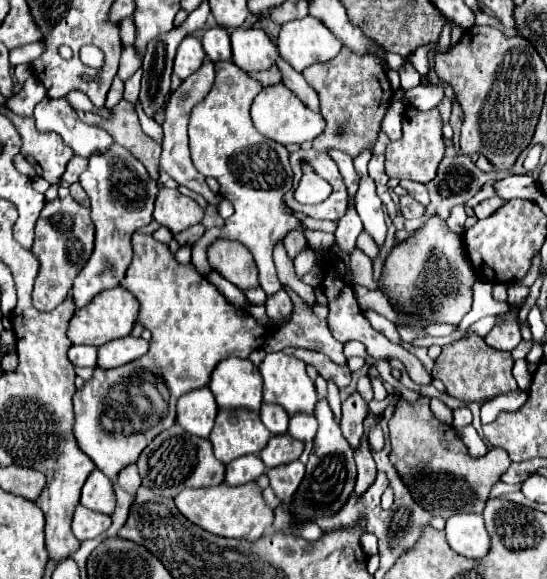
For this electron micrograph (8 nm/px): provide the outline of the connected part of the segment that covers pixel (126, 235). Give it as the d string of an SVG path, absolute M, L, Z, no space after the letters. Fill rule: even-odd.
M112 144L108 152L96 152L88 158L88 170L80 176L80 184L86 190L92 204L92 222L96 226L96 244L90 260L80 270L74 280L72 296L76 308L86 306L98 292L116 288L126 276L126 270L132 262L132 234L150 224L154 212L154 200L158 194L158 182L148 176L148 170L132 152L124 150L120 144Z

